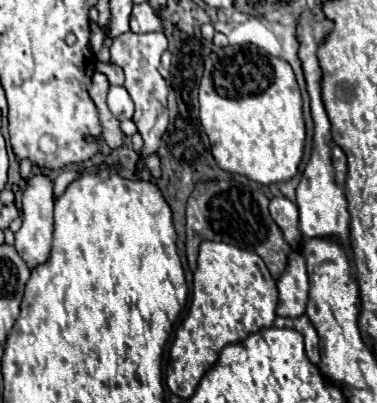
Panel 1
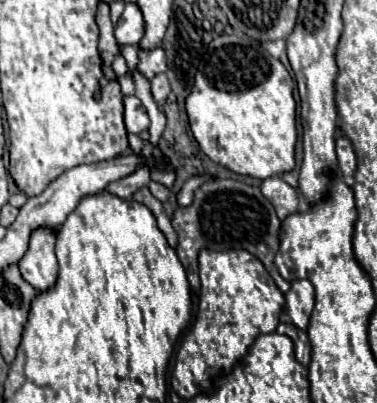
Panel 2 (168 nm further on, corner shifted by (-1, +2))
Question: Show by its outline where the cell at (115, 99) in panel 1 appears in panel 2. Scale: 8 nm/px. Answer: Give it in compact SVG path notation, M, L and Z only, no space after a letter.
M127 95L123 97L123 105L125 105L125 127L129 133L141 133L149 127L149 117L145 107L141 105L141 101L135 95Z

